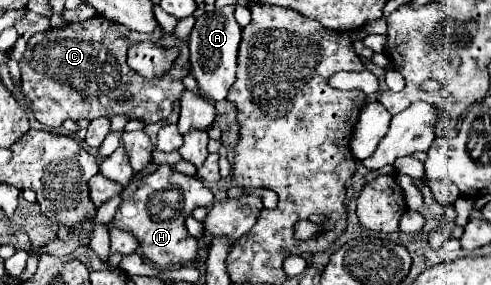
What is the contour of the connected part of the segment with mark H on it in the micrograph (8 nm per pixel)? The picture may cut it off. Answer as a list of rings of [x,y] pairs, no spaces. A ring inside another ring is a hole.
[[[161,165],[157,167],[157,171],[153,171],[141,181],[137,191],[131,193],[131,197],[127,197],[119,205],[109,227],[117,227],[131,233],[139,241],[137,253],[145,261],[161,269],[171,269],[175,265],[189,267],[197,261],[199,243],[187,233],[185,219],[193,213],[195,207],[207,207],[209,203],[213,203],[213,193],[209,187],[203,185],[199,177],[189,177],[173,171],[169,165]]]

